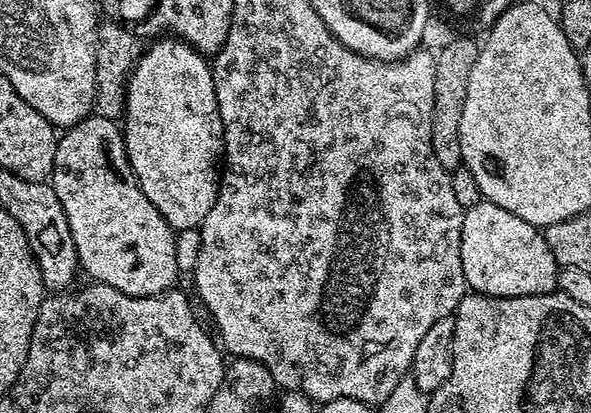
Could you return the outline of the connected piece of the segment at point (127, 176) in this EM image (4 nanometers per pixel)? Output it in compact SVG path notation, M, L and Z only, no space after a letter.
M89 116L82 119L77 126L67 127L67 129L59 135L56 144L50 185L54 188L58 200L62 200L62 212L66 212L66 220L70 224L70 236L74 236L74 248L78 252L80 270L83 271L83 273L88 273L89 276L92 277L89 279L91 279L93 283L101 282L110 288L118 288L118 292L122 292L126 296L154 296L155 294L161 294L162 292L173 289L173 287L177 285L176 278L178 278L180 270L175 260L176 234L172 229L172 225L162 216L162 212L158 212L158 208L154 208L154 204L150 204L146 192L142 192L142 188L138 184L136 174L132 170L128 153L124 147L124 135L121 127L117 125L115 121L102 119L97 116Z

